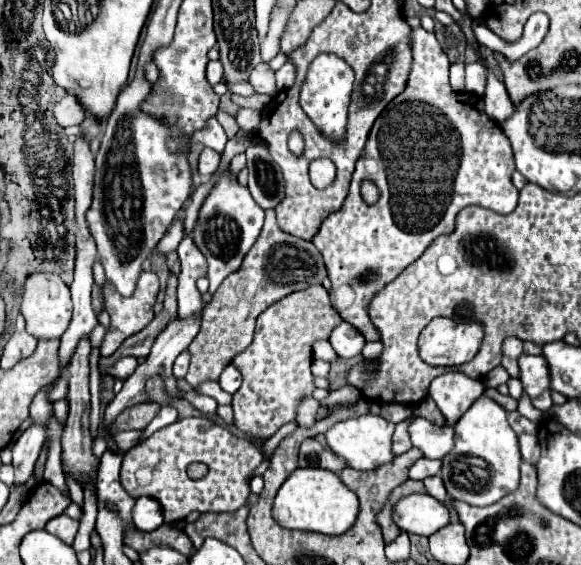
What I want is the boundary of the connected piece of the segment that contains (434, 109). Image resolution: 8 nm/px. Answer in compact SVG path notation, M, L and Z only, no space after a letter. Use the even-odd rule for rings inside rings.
M415 28L411 34L413 44L413 66L409 74L407 88L395 100L387 104L383 114L377 118L373 130L369 132L365 152L361 152L349 194L343 206L337 212L331 212L323 218L317 234L313 236L313 244L323 254L331 292L351 290L353 298L335 298L331 304L341 314L343 320L353 324L369 342L379 340L379 330L369 320L369 302L371 298L391 280L395 280L411 262L419 258L419 254L441 234L449 234L455 228L455 216L465 206L477 204L489 208L499 214L509 214L515 210L519 192L511 182L515 172L515 158L511 150L509 138L499 130L495 122L491 122L485 114L483 98L469 92L453 92L449 84L449 60L441 50L435 34ZM363 178L371 178L379 190L381 198L377 204L367 206L361 200L359 186ZM367 270L377 270L379 278L375 282L357 282L355 278Z

